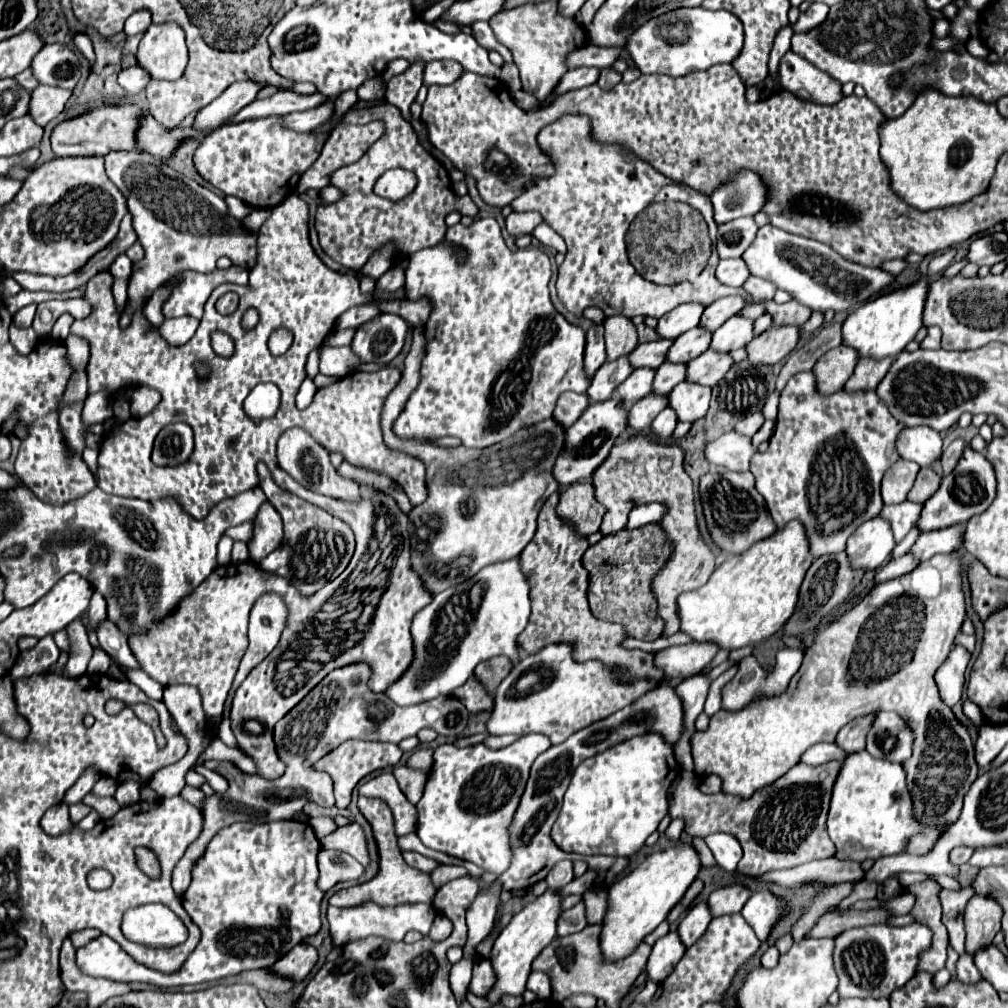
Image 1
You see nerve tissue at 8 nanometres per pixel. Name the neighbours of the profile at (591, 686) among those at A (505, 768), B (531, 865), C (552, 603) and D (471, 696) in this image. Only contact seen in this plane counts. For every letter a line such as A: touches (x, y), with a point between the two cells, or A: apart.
A: touches (539, 733)
B: touches (604, 717)
C: touches (591, 660)
D: touches (492, 703)

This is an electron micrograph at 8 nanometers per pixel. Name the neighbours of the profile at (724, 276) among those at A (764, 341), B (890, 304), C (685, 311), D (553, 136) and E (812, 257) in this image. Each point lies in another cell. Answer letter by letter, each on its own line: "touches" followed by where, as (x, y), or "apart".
A: apart
B: apart
C: apart
D: touches (724, 283)
E: touches (746, 265)

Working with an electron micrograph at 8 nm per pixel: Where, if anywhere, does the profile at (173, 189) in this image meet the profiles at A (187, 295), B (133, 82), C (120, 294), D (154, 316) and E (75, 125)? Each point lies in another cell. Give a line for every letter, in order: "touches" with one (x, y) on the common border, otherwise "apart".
A: touches (196, 271)
B: apart
C: touches (127, 287)
D: touches (155, 290)
E: touches (120, 150)

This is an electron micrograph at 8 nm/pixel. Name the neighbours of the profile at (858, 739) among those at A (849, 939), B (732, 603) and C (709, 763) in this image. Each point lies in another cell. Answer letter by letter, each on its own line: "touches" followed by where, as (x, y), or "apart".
A: apart
B: apart
C: touches (850, 721)

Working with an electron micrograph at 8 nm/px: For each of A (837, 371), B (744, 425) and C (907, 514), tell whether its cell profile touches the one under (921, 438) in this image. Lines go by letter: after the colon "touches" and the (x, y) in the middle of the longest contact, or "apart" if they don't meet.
A: apart
B: apart
C: apart

